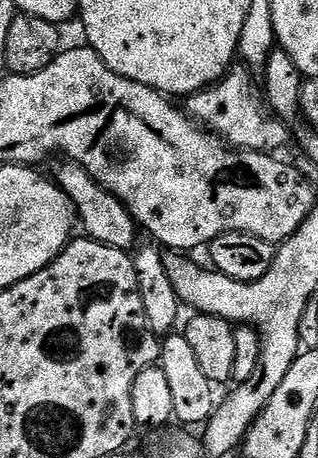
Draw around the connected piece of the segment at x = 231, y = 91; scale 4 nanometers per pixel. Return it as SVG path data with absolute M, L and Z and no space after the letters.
M237 64L230 69L221 81L197 94L184 99L183 109L194 122L206 131L212 132L237 150L259 150L277 152L281 146L282 123L271 116L266 103L253 91L250 71L244 65Z

